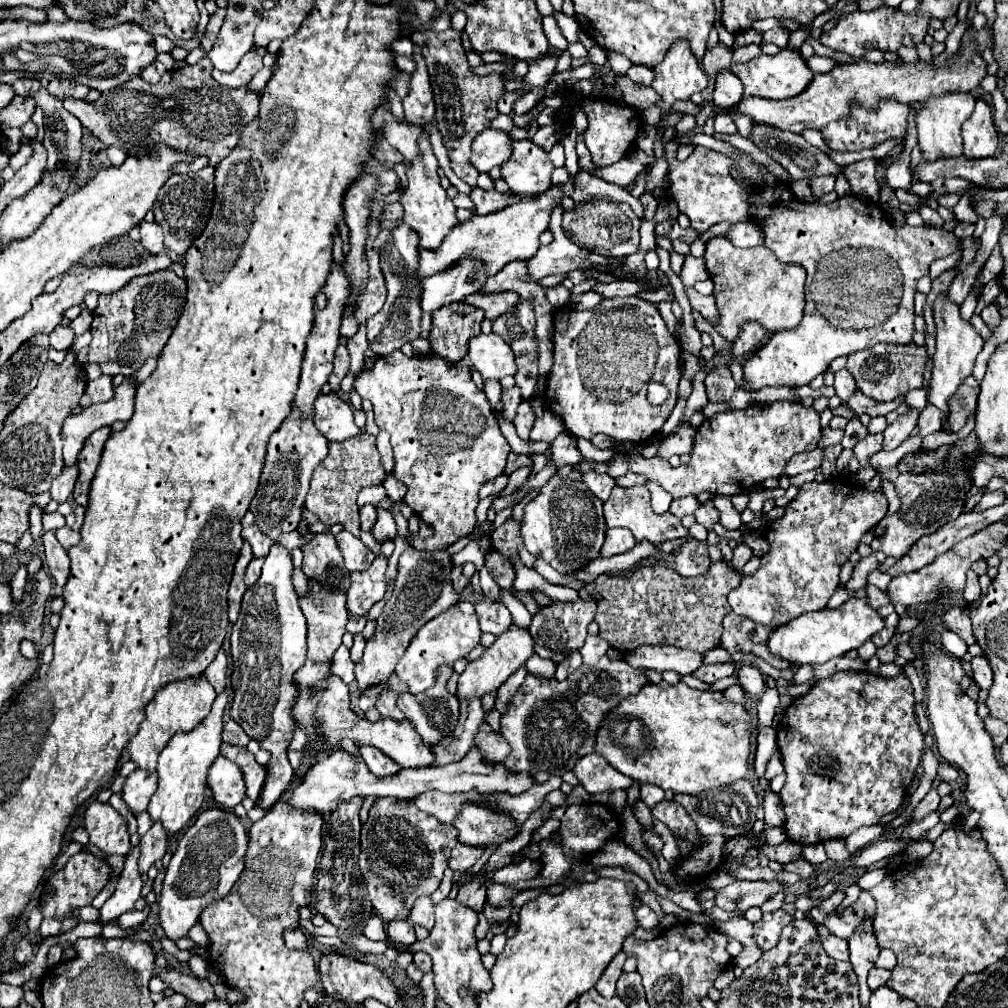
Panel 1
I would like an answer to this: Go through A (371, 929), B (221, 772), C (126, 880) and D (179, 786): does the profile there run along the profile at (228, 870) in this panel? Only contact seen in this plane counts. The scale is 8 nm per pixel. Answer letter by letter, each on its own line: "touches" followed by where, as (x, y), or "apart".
A: apart
B: touches (224, 808)
C: apart
D: touches (191, 822)

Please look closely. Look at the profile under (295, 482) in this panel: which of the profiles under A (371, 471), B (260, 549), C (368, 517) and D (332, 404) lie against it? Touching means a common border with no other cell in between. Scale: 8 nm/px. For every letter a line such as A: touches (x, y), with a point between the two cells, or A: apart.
A: touches (312, 474)
B: touches (259, 527)
C: apart
D: touches (319, 430)

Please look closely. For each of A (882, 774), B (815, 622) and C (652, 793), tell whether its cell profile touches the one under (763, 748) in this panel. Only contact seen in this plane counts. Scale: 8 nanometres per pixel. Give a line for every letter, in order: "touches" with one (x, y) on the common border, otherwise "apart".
A: touches (776, 739)
B: apart
C: apart

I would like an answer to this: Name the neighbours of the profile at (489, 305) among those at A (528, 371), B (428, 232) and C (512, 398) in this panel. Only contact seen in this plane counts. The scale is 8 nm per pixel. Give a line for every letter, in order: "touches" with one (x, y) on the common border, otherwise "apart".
A: touches (506, 310)
B: apart
C: apart

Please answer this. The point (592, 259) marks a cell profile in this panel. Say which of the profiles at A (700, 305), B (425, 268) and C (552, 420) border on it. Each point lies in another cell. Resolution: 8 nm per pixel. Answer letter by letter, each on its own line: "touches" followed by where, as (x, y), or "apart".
A: apart
B: touches (549, 219)
C: apart

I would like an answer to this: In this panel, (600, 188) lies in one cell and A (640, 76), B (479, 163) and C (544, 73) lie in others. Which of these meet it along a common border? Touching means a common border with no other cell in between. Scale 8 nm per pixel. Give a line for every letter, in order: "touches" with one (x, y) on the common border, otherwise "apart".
A: apart
B: apart
C: apart

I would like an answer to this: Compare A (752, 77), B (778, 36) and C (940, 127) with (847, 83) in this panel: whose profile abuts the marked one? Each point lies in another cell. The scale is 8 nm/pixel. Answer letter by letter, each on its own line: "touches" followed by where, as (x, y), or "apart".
A: touches (784, 98)
B: apart
C: touches (945, 93)

